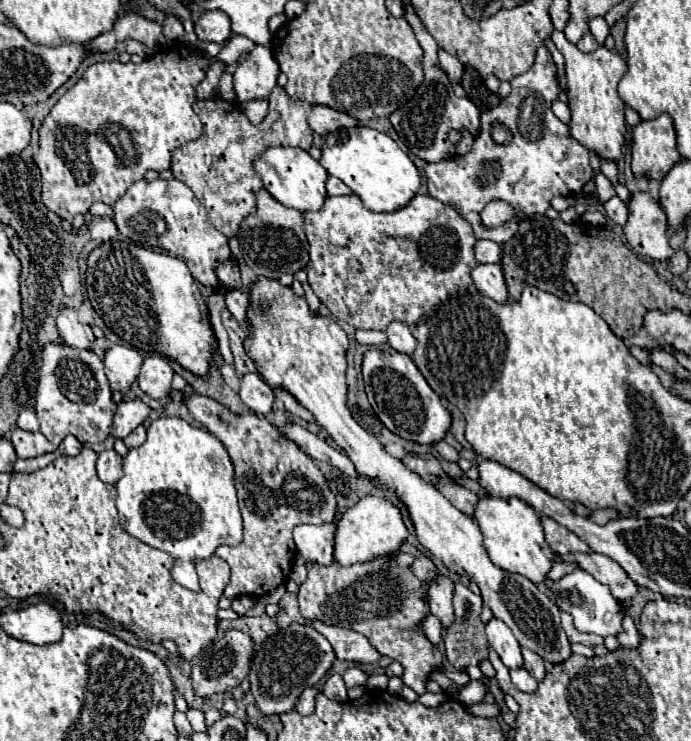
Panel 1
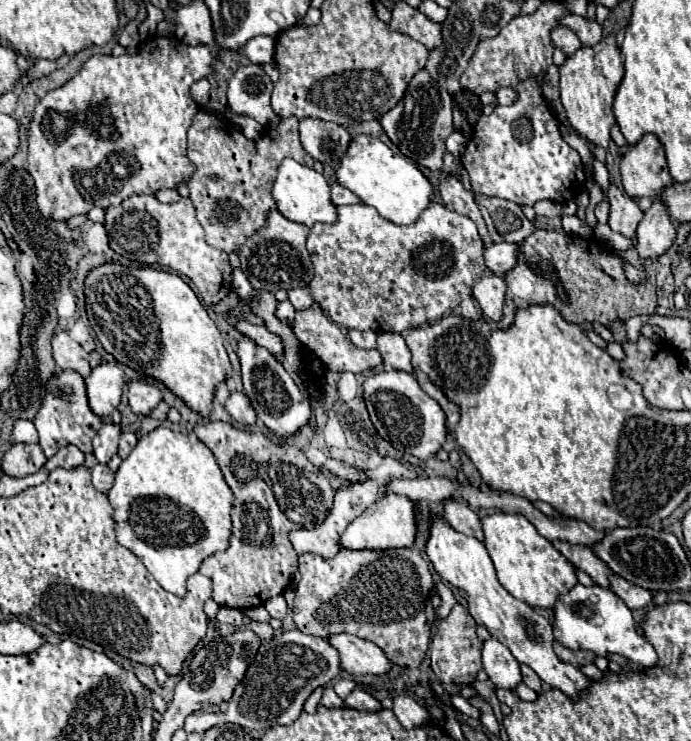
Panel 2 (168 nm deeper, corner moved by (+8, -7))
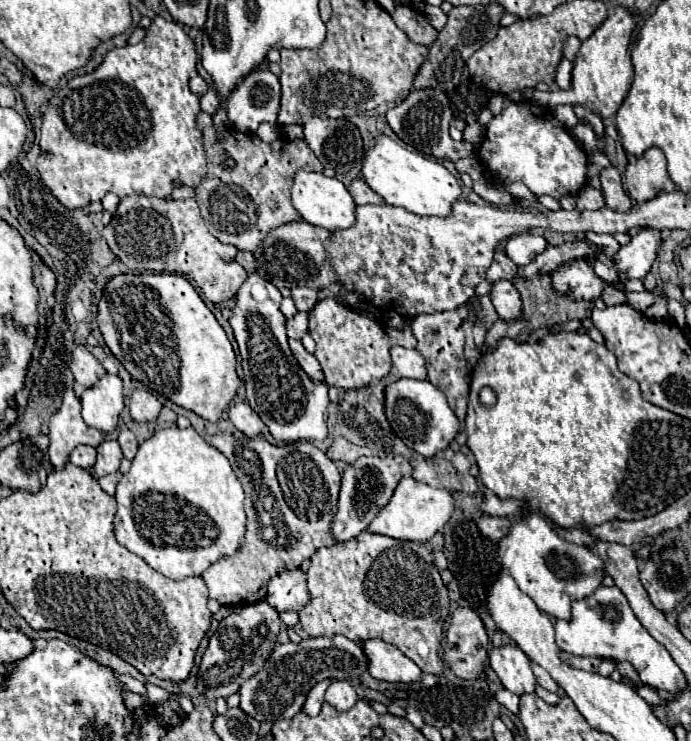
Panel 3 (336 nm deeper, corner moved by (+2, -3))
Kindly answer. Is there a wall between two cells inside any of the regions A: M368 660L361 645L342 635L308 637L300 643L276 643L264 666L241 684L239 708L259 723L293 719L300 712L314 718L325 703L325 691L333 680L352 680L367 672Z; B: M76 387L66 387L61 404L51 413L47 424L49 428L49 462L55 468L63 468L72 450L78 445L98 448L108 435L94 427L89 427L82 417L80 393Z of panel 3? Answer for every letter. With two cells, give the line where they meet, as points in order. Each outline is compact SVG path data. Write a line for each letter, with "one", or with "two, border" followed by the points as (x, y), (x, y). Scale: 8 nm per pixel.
A: two, border (333, 679), (331, 677), (320, 680), (307, 693), (303, 701), (302, 711)
B: one

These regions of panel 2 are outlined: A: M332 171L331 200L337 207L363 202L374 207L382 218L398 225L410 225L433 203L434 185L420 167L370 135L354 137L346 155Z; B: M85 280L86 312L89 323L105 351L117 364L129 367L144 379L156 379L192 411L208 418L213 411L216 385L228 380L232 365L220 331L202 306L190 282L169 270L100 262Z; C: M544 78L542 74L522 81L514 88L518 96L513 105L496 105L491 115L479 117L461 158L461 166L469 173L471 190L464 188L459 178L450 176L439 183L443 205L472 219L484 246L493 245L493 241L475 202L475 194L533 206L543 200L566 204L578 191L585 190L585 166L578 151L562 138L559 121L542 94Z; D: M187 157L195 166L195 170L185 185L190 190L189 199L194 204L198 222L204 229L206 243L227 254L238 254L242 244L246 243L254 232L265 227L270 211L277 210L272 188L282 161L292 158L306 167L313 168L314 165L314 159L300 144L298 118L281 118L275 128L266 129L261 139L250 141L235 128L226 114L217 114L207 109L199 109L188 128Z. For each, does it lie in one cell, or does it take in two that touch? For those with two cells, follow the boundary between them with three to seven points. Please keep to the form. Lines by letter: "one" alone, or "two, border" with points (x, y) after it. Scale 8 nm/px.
A: two, border (333, 179), (349, 188), (361, 201)
B: one
C: one
D: one

